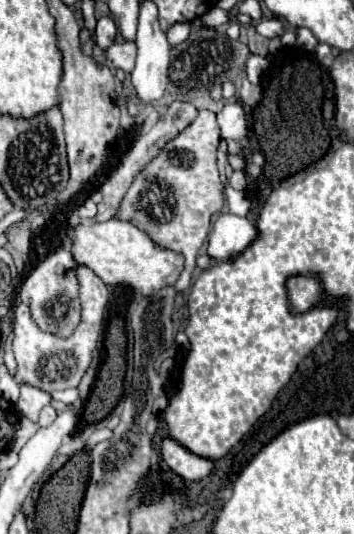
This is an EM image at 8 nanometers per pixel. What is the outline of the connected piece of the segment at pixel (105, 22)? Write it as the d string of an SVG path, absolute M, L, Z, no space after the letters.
M101 17L97 21L97 31L95 33L97 33L97 45L105 51L117 37L117 25L111 17Z

